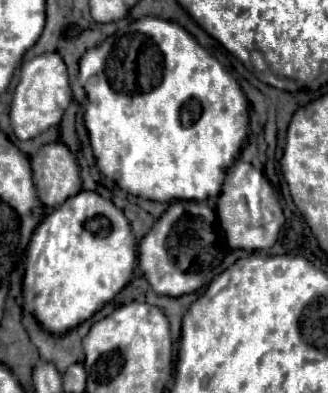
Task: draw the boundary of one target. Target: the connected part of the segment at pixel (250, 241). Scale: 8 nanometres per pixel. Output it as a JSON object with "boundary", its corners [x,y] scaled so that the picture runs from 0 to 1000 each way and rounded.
{"boundary":[[[723,410],[692,440],[692,461],[680,466],[680,486],[662,511],[662,552],[686,588],[692,623],[704,634],[747,634],[747,639],[808,639],[826,631],[845,608],[814,608],[802,583],[802,547],[796,547],[796,440],[771,430],[759,415]]]}

